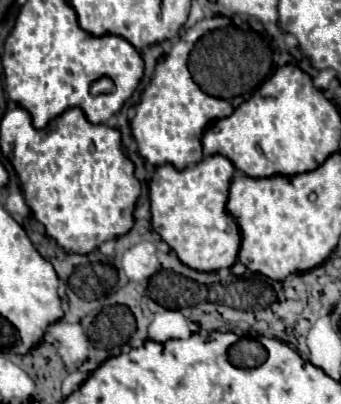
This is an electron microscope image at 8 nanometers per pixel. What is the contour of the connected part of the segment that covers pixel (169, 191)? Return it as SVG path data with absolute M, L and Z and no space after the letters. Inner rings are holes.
M216 154L184 170L176 170L172 164L158 166L148 184L152 228L178 254L180 262L194 270L214 272L230 268L236 262L240 232L234 218L226 212L228 188L234 172L234 164Z

